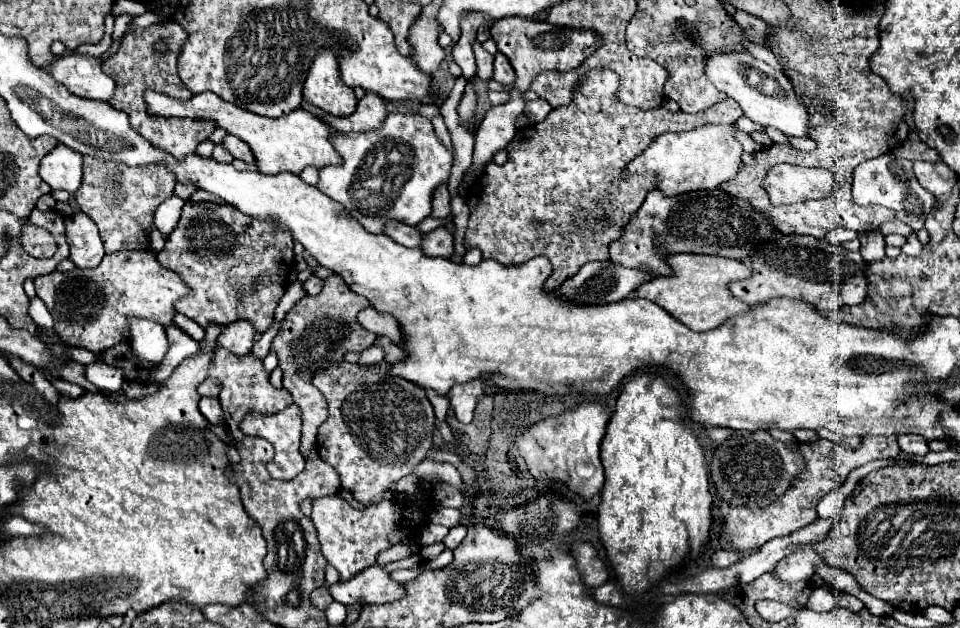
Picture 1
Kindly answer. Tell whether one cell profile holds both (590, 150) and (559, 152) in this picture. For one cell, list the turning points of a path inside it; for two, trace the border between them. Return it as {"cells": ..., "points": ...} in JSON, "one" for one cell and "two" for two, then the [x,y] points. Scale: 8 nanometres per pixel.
{"cells":"one","points":[[575,166],[557,157]]}

